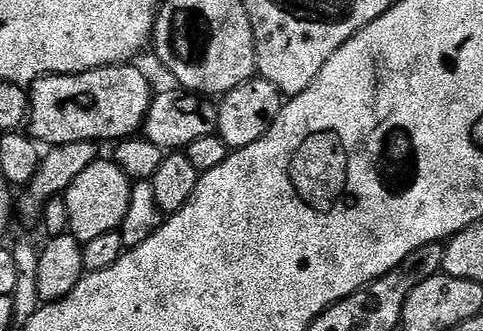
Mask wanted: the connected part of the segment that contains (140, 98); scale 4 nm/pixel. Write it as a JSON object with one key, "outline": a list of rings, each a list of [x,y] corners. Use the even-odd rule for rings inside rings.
{"outline":[[[113,65],[77,75],[43,75],[30,87],[32,107],[27,130],[41,145],[66,145],[74,141],[96,143],[100,139],[119,141],[135,136],[144,126],[152,105],[152,83],[136,65]]]}

